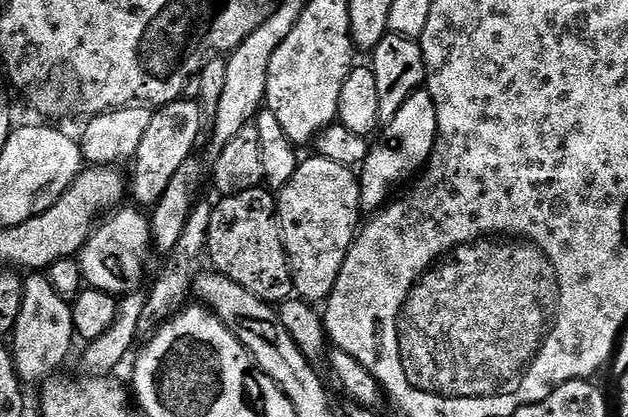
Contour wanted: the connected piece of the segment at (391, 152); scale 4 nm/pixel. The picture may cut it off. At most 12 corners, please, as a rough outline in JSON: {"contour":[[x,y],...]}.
{"contour":[[419,89],[381,128],[360,168],[362,205],[374,213],[390,187],[425,168],[437,108]]}

